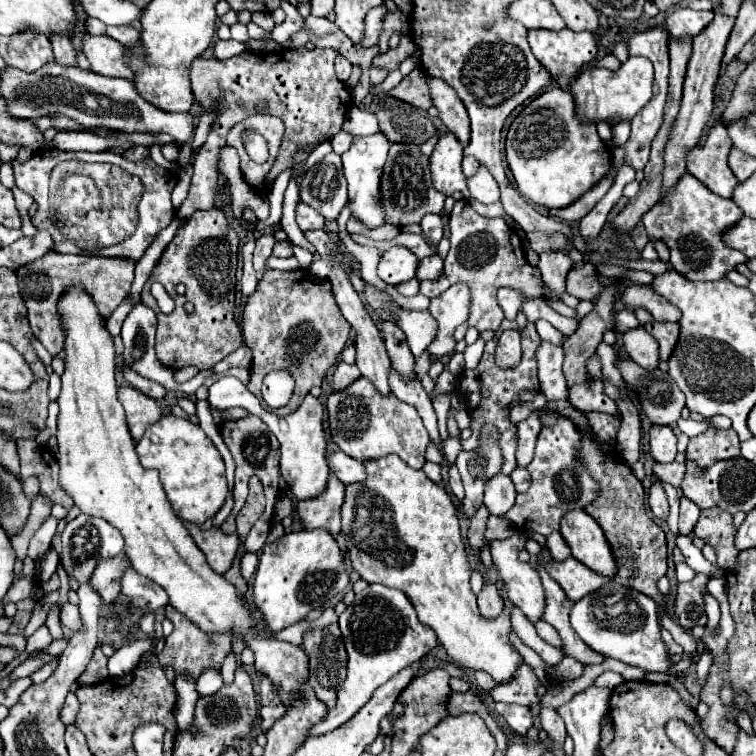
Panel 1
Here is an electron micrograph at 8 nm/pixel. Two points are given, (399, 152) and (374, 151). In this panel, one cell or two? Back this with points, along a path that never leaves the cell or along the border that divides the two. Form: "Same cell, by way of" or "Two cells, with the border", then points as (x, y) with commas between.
Two cells, with the border (387, 224), (385, 220), (385, 211), (382, 207), (382, 204), (380, 203), (380, 187), (383, 168), (386, 164), (391, 144)

